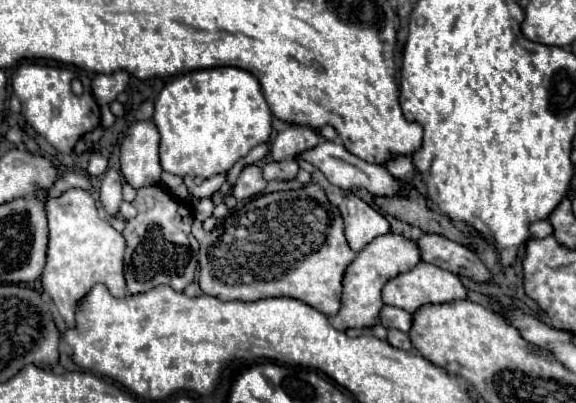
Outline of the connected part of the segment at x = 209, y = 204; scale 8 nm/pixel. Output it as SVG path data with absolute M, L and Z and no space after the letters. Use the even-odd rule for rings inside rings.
M201 199L197 203L197 219L199 221L205 221L213 213L213 209L215 209L215 203L211 199Z

